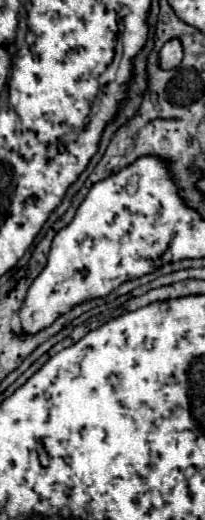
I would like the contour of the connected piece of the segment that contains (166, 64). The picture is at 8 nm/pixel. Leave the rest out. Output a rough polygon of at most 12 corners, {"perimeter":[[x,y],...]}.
{"perimeter":[[170,40],[162,46],[158,66],[172,70],[182,62],[182,44]]}

